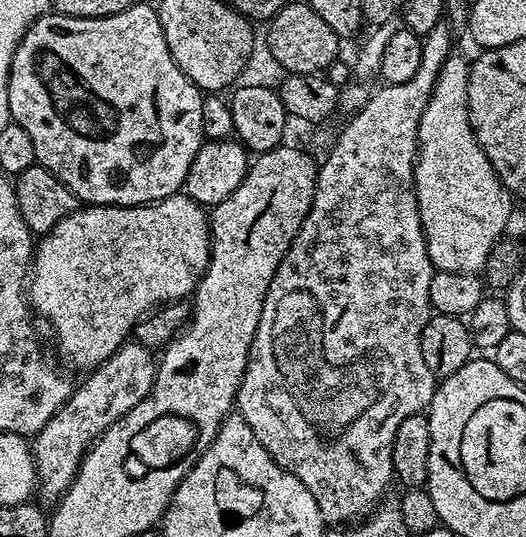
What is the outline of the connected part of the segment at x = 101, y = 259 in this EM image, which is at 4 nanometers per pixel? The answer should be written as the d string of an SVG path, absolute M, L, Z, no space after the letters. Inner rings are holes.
M178 191L171 197L165 197L161 201L154 201L152 205L90 205L79 207L76 212L65 217L56 225L52 233L46 233L36 242L35 256L31 262L33 269L33 286L28 286L27 293L33 296L32 308L38 318L46 317L51 324L57 328L57 337L61 342L57 349L61 352L61 357L69 365L74 365L77 369L92 371L98 365L108 361L119 347L130 340L133 329L138 321L150 312L154 307L160 307L170 301L183 301L197 288L197 283L201 276L205 274L205 268L209 265L209 217L206 210L195 204L195 202L185 196L184 192Z

